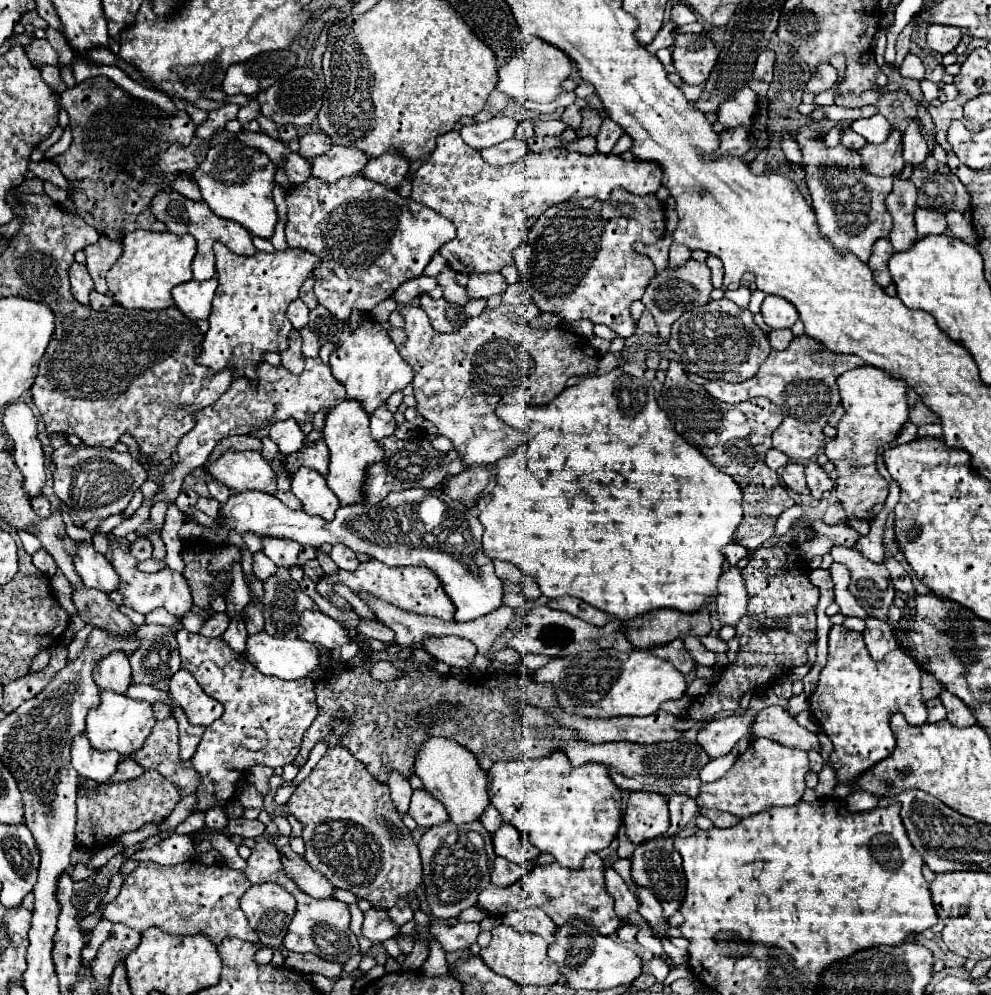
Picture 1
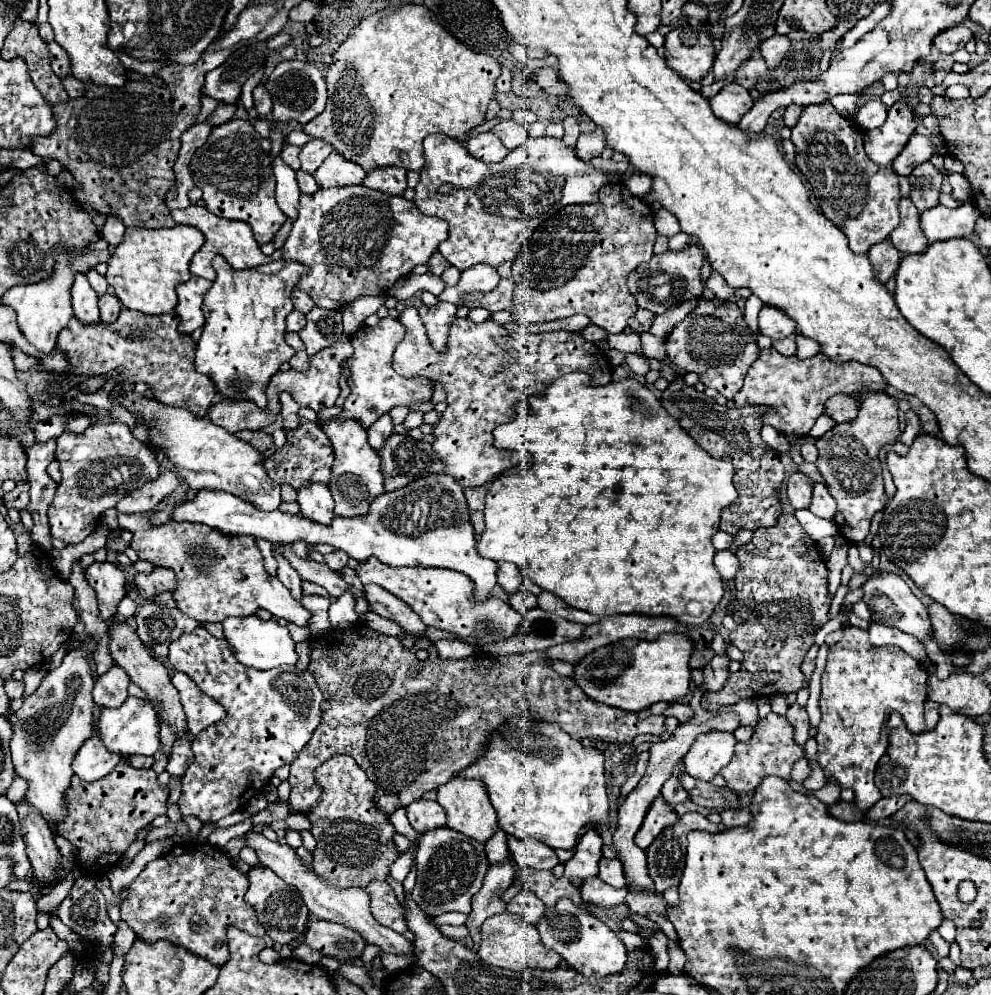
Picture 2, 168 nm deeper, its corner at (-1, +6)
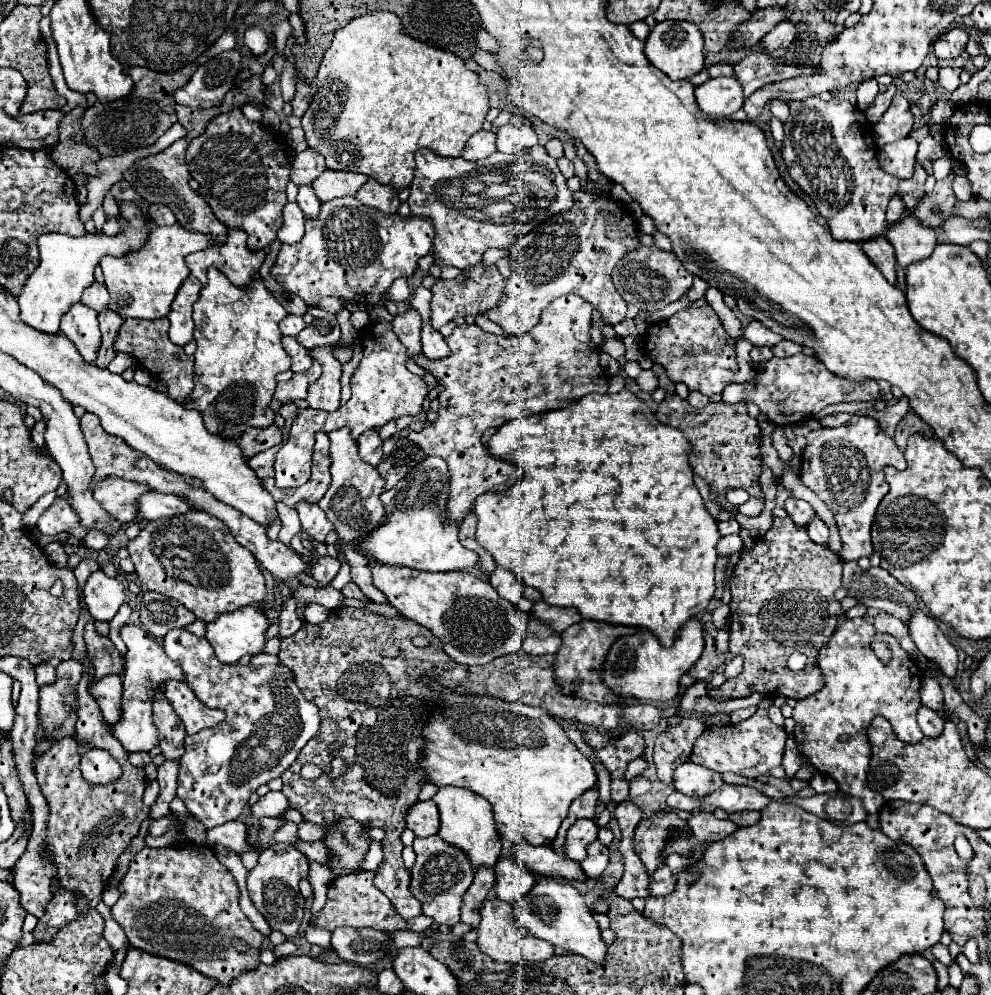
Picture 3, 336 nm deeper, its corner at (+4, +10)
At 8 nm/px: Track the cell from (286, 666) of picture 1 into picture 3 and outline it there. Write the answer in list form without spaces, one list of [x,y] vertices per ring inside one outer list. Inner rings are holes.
[[[249,606],[237,612],[225,612],[213,622],[207,622],[205,638],[215,650],[215,656],[223,664],[235,664],[245,654],[259,654],[265,646],[267,618],[261,610]]]

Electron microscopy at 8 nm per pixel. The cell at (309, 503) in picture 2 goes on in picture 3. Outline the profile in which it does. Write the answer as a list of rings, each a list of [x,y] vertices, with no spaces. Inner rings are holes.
[[[307,502],[299,504],[297,512],[303,524],[303,532],[307,532],[317,542],[325,544],[325,536],[333,530],[333,524],[329,524],[329,520],[325,518],[325,512],[321,512],[317,504],[307,504]]]

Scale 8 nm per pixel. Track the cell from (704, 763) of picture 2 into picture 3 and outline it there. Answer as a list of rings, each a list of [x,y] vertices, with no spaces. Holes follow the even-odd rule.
[[[685,762],[681,766],[677,766],[675,776],[673,776],[673,790],[685,794],[685,796],[695,796],[695,798],[705,798],[709,794],[713,794],[715,790],[719,790],[723,784],[721,774],[697,766],[693,762]]]

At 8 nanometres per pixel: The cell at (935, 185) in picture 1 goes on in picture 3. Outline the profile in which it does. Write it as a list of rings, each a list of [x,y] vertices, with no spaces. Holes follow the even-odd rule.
[[[909,178],[909,180],[901,180],[899,182],[899,190],[897,190],[897,196],[903,200],[905,208],[907,210],[913,210],[915,204],[919,202],[919,198],[923,196],[923,180],[917,182],[915,178]]]

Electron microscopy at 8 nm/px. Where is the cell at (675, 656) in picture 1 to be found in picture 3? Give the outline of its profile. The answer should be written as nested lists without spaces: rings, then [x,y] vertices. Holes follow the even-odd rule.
[[[707,634],[707,646],[705,646],[699,662],[689,670],[689,676],[693,676],[695,680],[707,680],[721,664],[725,664],[725,654],[717,652],[713,636]]]

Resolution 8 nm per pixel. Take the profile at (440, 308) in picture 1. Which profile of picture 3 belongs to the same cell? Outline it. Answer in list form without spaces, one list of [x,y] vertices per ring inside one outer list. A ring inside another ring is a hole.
[[[431,324],[423,326],[423,330],[421,330],[421,342],[423,342],[423,354],[429,360],[439,360],[439,358],[449,356],[449,346],[447,346],[445,338],[437,330],[433,330]]]

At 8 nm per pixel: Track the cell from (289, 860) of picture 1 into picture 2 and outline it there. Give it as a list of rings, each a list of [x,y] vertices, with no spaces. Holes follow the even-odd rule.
[[[248,832],[246,834],[246,846],[254,848],[258,854],[258,860],[262,866],[274,870],[286,884],[294,886],[304,904],[308,906],[310,914],[322,920],[330,920],[330,922],[338,922],[346,928],[356,930],[368,944],[376,944],[378,948],[382,948],[386,954],[410,954],[412,952],[412,942],[408,942],[402,934],[392,932],[390,928],[380,926],[372,914],[370,914],[370,896],[366,896],[364,888],[330,888],[330,884],[326,884],[326,880],[322,880],[322,876],[318,876],[314,870],[310,870],[296,854],[294,848],[290,848],[284,840],[268,840],[262,834],[254,834]]]

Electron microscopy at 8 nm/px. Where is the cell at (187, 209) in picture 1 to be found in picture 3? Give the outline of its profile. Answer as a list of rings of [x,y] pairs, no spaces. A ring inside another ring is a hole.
[[[229,230],[229,238],[225,246],[209,246],[207,250],[189,254],[187,266],[191,274],[201,282],[201,286],[207,284],[207,270],[209,266],[215,266],[219,272],[223,272],[231,284],[237,288],[247,288],[251,280],[259,276],[259,268],[265,260],[265,252],[251,252],[245,244],[245,232]]]

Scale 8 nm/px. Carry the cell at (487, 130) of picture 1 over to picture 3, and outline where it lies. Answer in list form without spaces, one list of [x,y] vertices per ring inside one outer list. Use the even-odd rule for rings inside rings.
[[[505,124],[497,130],[497,150],[505,154],[521,154],[537,144],[537,134],[529,124],[511,126]]]

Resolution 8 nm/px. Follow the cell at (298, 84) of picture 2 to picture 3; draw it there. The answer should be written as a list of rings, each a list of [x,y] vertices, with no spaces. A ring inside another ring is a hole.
[[[297,76],[297,92],[295,92],[295,98],[291,100],[295,116],[303,116],[305,110],[309,108],[309,92],[311,92],[309,84],[305,84],[305,80]]]

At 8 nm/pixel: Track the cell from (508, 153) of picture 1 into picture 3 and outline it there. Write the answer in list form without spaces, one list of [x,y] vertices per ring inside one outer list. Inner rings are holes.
[[[479,130],[477,134],[473,134],[473,136],[467,140],[463,158],[465,158],[465,160],[483,160],[483,158],[491,156],[495,150],[497,150],[497,148],[495,148],[495,134],[493,134],[493,132],[483,132],[483,130]]]

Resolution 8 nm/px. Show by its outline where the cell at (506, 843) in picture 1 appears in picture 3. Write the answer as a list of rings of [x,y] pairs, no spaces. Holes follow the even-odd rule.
[[[517,842],[513,846],[513,856],[519,858],[533,874],[537,876],[557,876],[565,880],[581,880],[585,882],[587,876],[579,862],[563,860],[555,854],[551,846],[531,846],[529,842]]]

